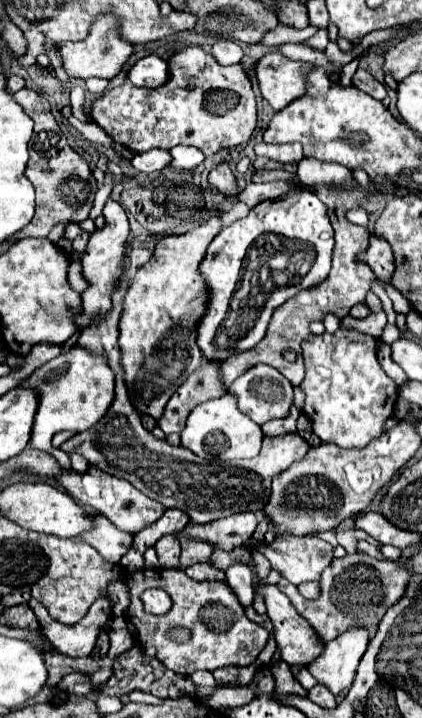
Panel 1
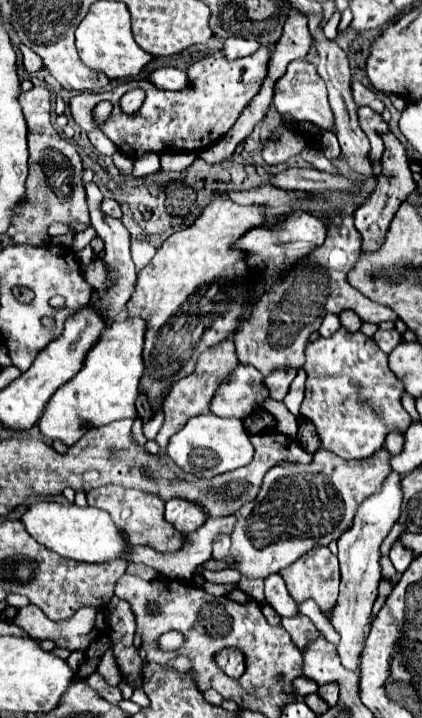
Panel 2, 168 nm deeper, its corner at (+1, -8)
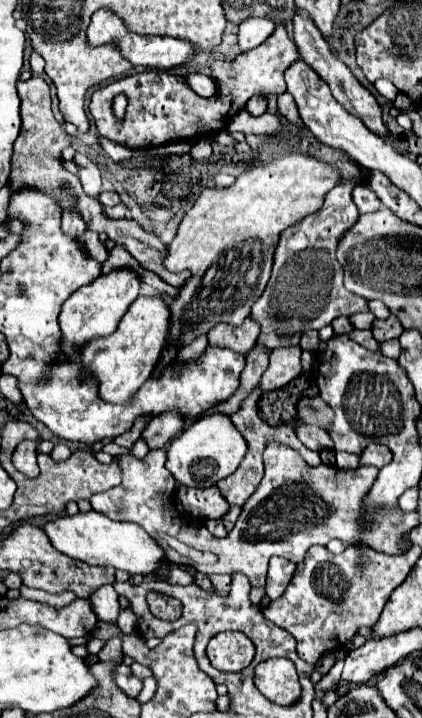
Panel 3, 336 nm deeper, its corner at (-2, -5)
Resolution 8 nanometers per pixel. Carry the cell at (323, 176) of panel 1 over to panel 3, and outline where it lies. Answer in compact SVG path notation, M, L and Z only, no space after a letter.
M357 180L335 186L325 196L323 206L305 216L301 222L289 226L275 248L271 280L261 298L251 308L251 318L261 326L257 338L259 346L275 350L281 346L299 346L301 336L307 330L319 330L331 324L337 316L353 316L357 312L369 312L365 298L351 294L343 286L343 266L337 262L337 240L351 230L359 218L359 210L351 200L351 190Z

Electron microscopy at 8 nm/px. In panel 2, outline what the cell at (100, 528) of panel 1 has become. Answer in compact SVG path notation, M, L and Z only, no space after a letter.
M234 515L208 519L200 529L190 533L190 543L178 553L154 553L154 549L138 549L132 545L130 549L134 549L134 557L130 557L130 563L144 563L170 579L186 583L194 577L198 565L212 559L210 541L214 541L218 533L230 535L234 529L234 521Z

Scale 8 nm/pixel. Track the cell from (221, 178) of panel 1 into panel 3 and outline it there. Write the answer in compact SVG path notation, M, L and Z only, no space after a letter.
M263 94L253 96L253 98L245 104L245 110L247 110L251 116L261 116L261 114L265 114L265 110L267 110L267 98L265 98Z

